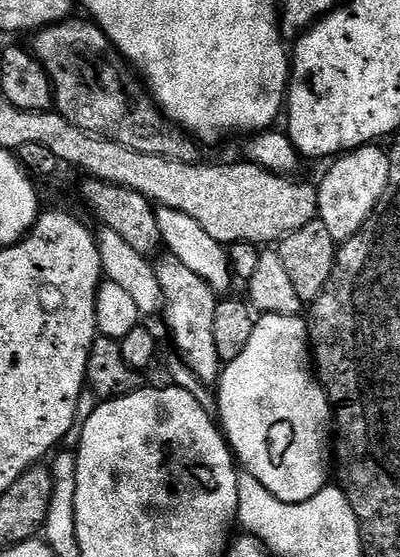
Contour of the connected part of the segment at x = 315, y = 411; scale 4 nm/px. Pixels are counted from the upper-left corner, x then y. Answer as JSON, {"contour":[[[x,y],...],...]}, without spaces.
{"contour":[[[260,315],[256,319],[253,338],[249,340],[249,346],[245,350],[241,350],[241,354],[237,354],[237,358],[226,361],[217,383],[217,390],[219,390],[219,416],[217,412],[217,420],[236,461],[241,465],[242,471],[253,474],[253,478],[257,478],[257,482],[261,482],[261,486],[265,486],[265,490],[269,490],[269,494],[281,498],[281,502],[289,502],[290,504],[305,502],[316,496],[322,488],[328,487],[327,459],[330,461],[333,456],[333,409],[330,400],[327,399],[327,392],[319,383],[313,367],[313,353],[307,335],[307,321],[302,315]]]}

